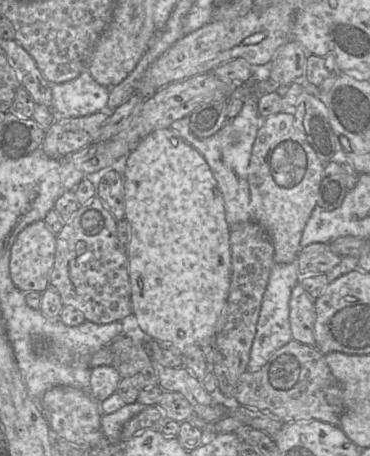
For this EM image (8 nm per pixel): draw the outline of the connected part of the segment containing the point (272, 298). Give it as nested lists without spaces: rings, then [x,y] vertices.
[[[296,258],[289,264],[277,264],[272,267],[268,284],[263,295],[261,310],[257,323],[256,335],[250,352],[247,366],[249,372],[259,371],[281,347],[289,343],[292,338],[289,320],[289,301],[293,288],[300,282],[299,262]]]

